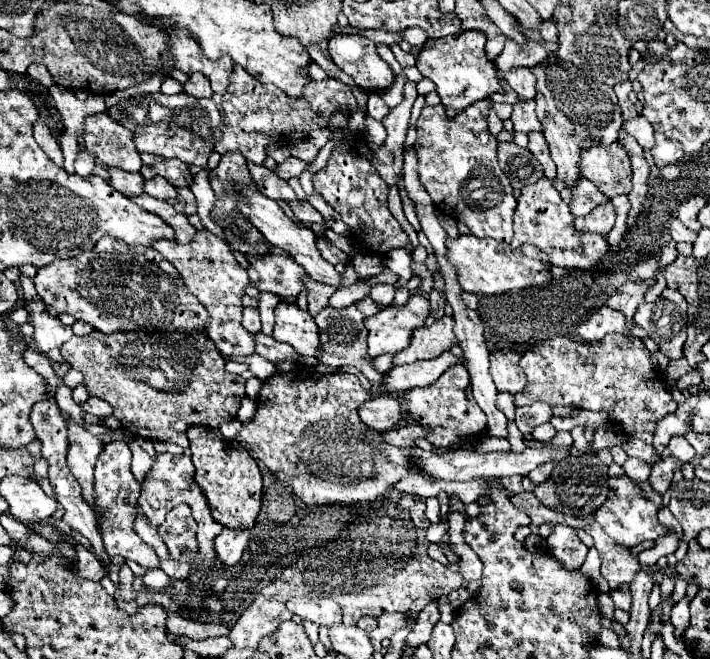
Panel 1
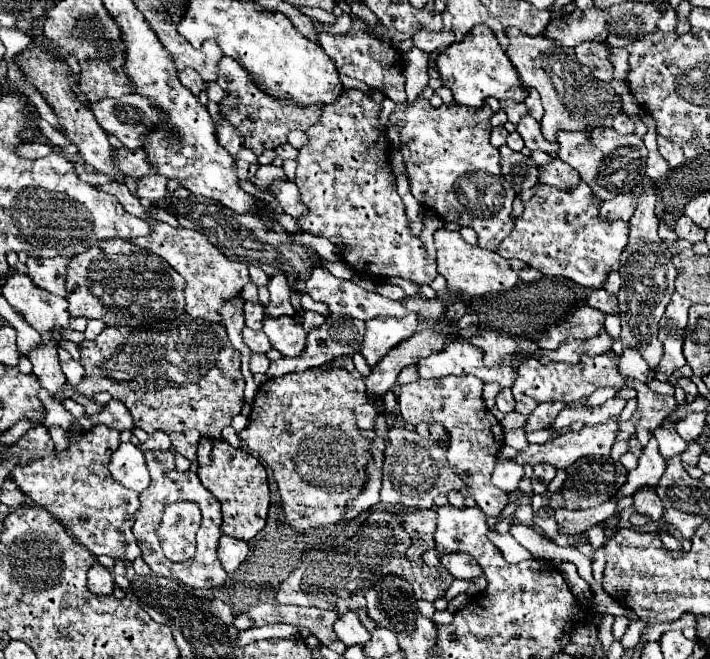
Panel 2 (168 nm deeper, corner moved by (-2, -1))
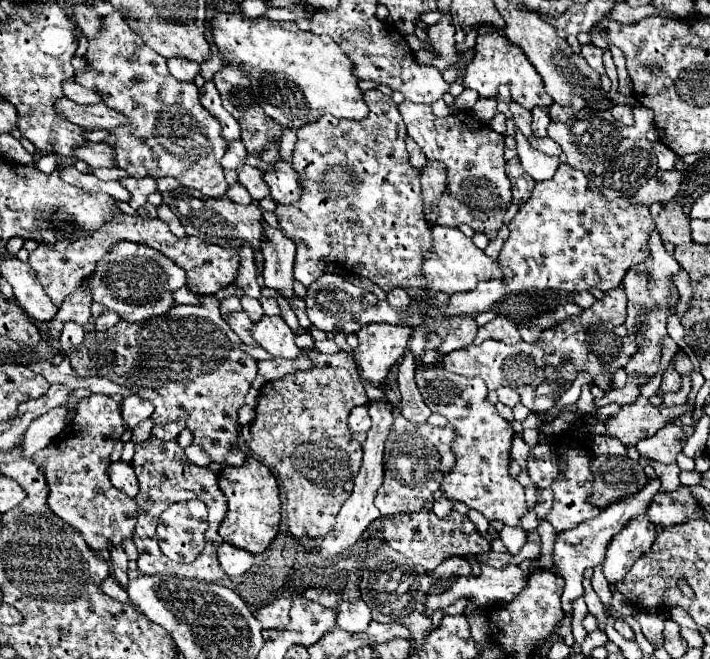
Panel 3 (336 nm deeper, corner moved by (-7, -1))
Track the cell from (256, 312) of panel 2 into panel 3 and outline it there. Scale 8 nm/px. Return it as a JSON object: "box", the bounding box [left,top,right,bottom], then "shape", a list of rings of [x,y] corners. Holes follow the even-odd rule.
{"box":[241,295,265,323],"shape":[[[243,295],[243,297],[241,297],[241,305],[243,305],[243,311],[245,311],[245,313],[255,321],[255,323],[265,315],[265,311],[263,311],[259,299],[253,299],[253,297]]]}

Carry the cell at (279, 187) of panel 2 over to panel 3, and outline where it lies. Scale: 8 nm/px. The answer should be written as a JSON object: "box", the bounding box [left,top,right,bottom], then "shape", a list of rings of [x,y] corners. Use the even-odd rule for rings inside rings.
{"box":[263,159,303,205],"shape":[[[279,159],[275,163],[275,169],[267,171],[263,179],[271,189],[271,197],[279,205],[295,205],[303,193],[295,169],[285,159]]]}

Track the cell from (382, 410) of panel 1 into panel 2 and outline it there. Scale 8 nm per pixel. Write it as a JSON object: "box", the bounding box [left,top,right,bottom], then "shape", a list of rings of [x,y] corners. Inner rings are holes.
{"box":[354,403,376,429],"shape":[[[370,403],[358,405],[354,409],[354,417],[356,417],[358,429],[372,429],[374,427],[374,419],[376,419],[376,407],[370,405]]]}

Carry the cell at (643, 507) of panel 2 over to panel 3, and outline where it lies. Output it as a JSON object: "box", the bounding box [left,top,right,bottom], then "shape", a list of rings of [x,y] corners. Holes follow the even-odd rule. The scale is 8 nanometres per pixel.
{"box":[603,513,655,583],"shape":[[[647,513],[639,515],[635,521],[629,521],[607,547],[603,561],[603,573],[607,581],[617,583],[619,579],[623,579],[623,575],[653,545],[653,541],[655,527],[649,523]]]}

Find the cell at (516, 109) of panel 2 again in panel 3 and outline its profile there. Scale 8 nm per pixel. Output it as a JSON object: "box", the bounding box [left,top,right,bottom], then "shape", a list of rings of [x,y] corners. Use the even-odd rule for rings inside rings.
{"box":[496,84,513,117],"shape":[[[504,84],[499,87],[499,93],[496,99],[499,101],[499,111],[505,113],[507,117],[511,117],[513,113],[511,113],[511,109],[509,109],[509,101],[512,101],[509,85]]]}

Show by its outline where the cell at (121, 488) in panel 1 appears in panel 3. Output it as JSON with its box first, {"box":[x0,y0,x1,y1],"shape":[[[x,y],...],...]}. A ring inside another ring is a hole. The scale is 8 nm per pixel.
{"box":[31,393,137,551],"shape":[[[91,393],[87,399],[79,401],[77,417],[69,421],[43,451],[31,457],[31,461],[45,471],[45,481],[49,485],[47,507],[73,529],[77,529],[93,551],[121,547],[123,541],[133,539],[137,503],[113,487],[107,477],[113,443],[123,435],[123,431],[125,427],[119,403],[109,395]]]}

